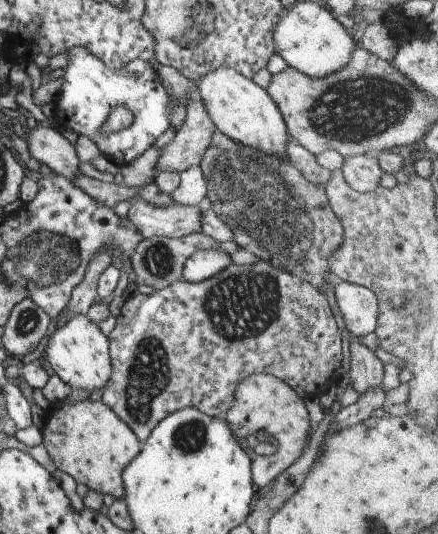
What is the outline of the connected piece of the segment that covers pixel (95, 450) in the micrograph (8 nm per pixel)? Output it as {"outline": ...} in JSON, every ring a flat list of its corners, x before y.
{"outline":[[89,398,77,403,61,402,59,407,46,411,45,425,41,433,41,443,53,461,56,469,67,473,76,483,87,485,89,489,102,495,110,495,114,499,123,499,123,483,121,472,125,466,139,453,139,441,131,429,111,411,101,400,92,401]]}

